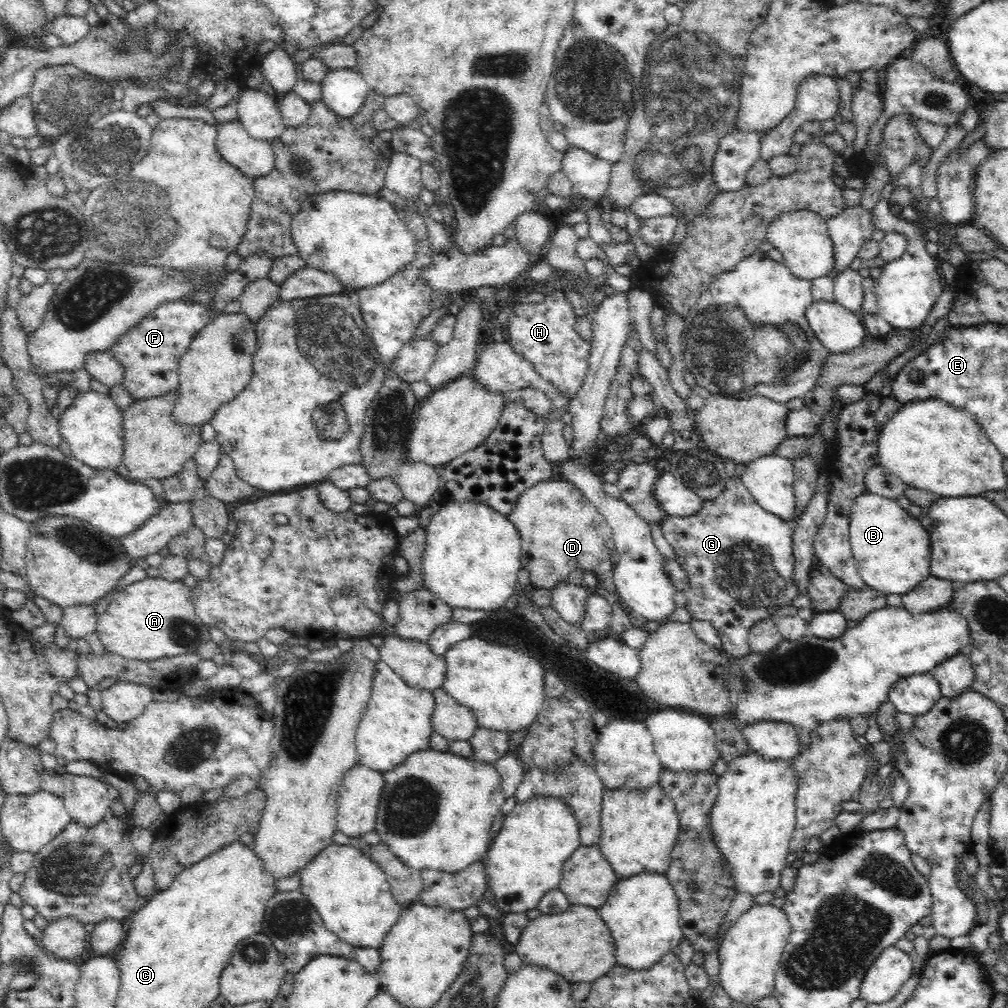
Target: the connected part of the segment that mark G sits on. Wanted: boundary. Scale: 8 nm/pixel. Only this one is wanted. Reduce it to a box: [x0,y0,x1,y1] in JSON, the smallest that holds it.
[661,477,799,658]

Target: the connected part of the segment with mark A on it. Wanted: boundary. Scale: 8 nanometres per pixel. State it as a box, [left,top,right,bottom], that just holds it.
[95,576,211,660]

